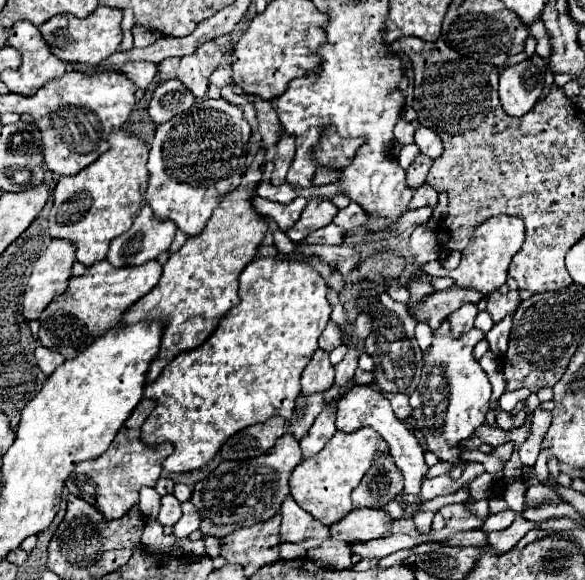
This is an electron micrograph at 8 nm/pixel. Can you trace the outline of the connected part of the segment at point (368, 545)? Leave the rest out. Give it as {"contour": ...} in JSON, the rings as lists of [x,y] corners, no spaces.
{"contour":[[[391,534],[379,540],[369,542],[351,542],[351,552],[359,554],[361,558],[383,558],[387,554],[393,554],[403,548],[413,548],[415,542],[411,536],[405,534]]]}

